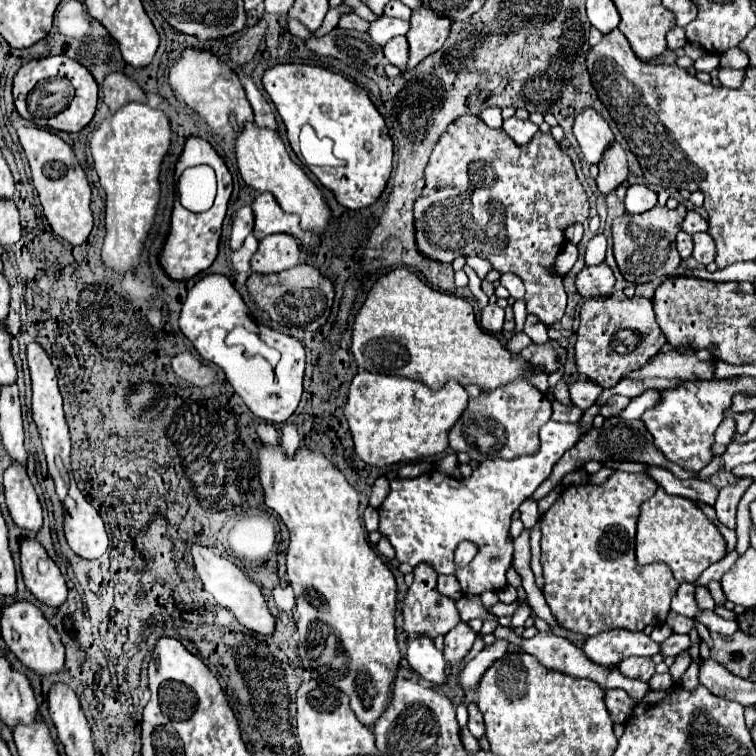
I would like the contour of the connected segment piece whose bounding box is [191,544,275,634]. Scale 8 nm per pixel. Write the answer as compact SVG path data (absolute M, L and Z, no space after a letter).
M195 544L193 550L193 560L195 560L195 570L199 574L199 578L205 584L205 590L227 610L231 610L235 614L235 618L239 620L239 624L243 624L247 630L255 632L255 634L273 634L275 630L275 618L271 616L271 612L267 610L267 602L261 594L261 588L251 582L243 570L239 570L233 562L221 558L215 554L215 550L205 548Z

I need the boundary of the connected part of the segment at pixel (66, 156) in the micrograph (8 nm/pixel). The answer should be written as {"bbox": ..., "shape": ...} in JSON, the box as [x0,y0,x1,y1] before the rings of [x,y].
{"bbox":[17,126,93,246],"shape":[[[21,126],[17,130],[19,142],[27,154],[31,174],[33,174],[33,184],[39,192],[39,200],[45,210],[45,218],[51,224],[53,232],[67,240],[69,244],[77,246],[87,240],[87,236],[93,230],[93,214],[91,214],[91,188],[87,182],[87,176],[75,158],[73,150],[69,144],[65,144],[57,134],[43,130],[43,128],[25,128]]]}

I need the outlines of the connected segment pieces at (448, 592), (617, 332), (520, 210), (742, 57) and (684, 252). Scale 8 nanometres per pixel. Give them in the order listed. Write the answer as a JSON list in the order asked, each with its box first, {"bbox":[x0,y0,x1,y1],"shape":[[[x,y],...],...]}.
[{"bbox":[437,576,461,600],"shape":[[[439,576],[437,578],[437,592],[451,598],[451,600],[461,598],[461,588],[459,588],[455,576]]]},{"bbox":[575,292,665,388],"shape":[[[613,292],[609,298],[591,298],[581,304],[575,366],[577,374],[593,380],[603,388],[613,388],[629,372],[645,366],[665,344],[665,336],[655,320],[649,298],[627,298],[623,292]]]},{"bbox":[413,116,587,326],"shape":[[[461,116],[449,124],[429,156],[425,188],[413,206],[415,244],[421,256],[435,262],[451,264],[457,256],[481,256],[489,260],[497,272],[517,274],[527,290],[527,312],[535,314],[545,326],[551,326],[563,318],[567,302],[561,278],[551,274],[551,264],[561,252],[565,240],[563,230],[573,222],[585,222],[587,212],[587,194],[575,174],[571,158],[559,148],[551,132],[537,132],[525,146],[519,146],[503,128],[491,130],[479,116]]]},{"bbox":[721,46,749,70],"shape":[[[735,46],[735,48],[729,48],[729,52],[721,54],[721,66],[723,68],[739,68],[739,70],[743,70],[743,68],[749,66],[749,58],[739,46]]]},{"bbox":[677,230,693,260],"shape":[[[683,230],[677,234],[677,250],[679,250],[683,260],[687,260],[691,256],[691,252],[693,252],[693,238]]]}]

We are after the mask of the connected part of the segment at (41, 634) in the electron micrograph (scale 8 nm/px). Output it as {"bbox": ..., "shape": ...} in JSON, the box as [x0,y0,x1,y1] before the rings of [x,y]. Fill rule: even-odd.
{"bbox":[1,602,65,676],"shape":[[[13,602],[9,606],[3,606],[1,610],[1,638],[5,640],[7,648],[27,666],[29,670],[47,676],[57,674],[63,670],[65,662],[65,648],[55,632],[55,628],[47,622],[43,612],[31,604],[31,602]]]}

